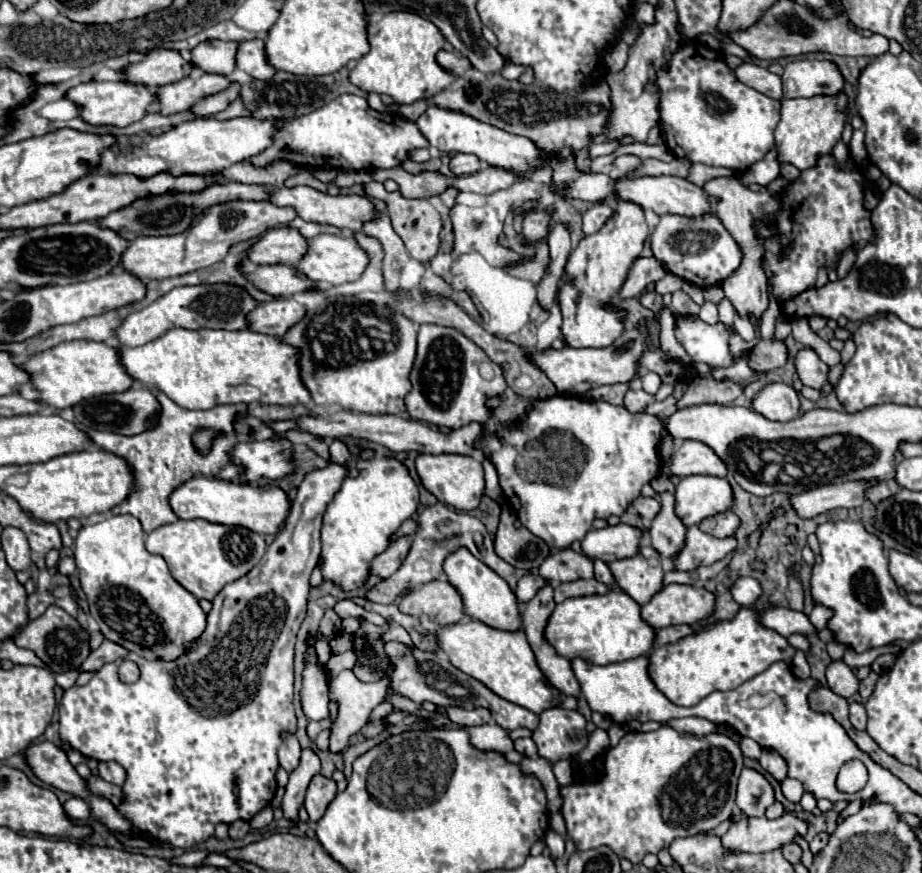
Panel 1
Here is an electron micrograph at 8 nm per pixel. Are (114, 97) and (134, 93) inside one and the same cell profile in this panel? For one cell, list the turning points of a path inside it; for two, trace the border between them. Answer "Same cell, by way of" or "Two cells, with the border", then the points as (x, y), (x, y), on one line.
Same cell, by way of (124, 95)

